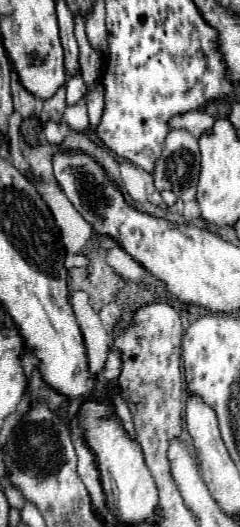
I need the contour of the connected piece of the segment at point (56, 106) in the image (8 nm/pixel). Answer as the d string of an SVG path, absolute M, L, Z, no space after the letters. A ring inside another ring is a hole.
M60 87L50 99L44 101L44 109L42 109L42 113L40 113L40 121L42 121L42 125L44 125L46 121L60 123L60 121L62 121L64 107L66 107L66 101L64 101L64 87Z

